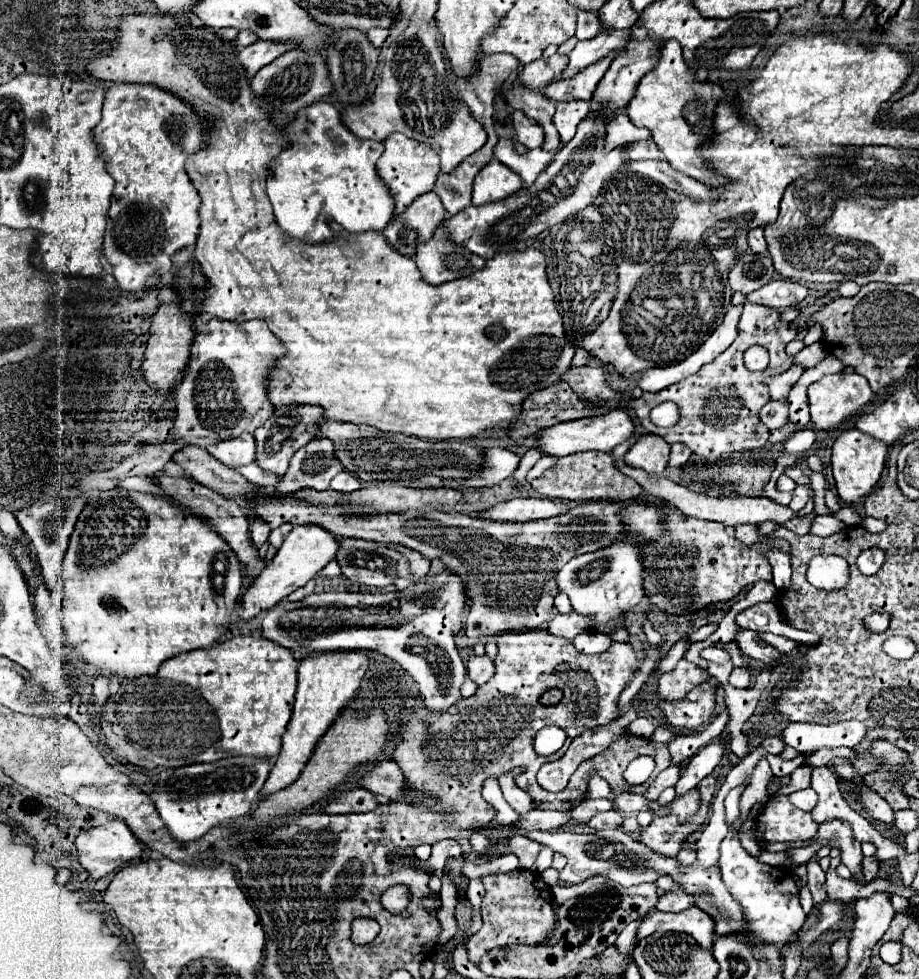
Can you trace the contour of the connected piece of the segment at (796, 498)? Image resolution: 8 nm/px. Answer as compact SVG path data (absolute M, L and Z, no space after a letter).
M804 484L804 486L796 486L796 490L792 492L792 510L802 510L806 506L806 502L812 498L812 486Z

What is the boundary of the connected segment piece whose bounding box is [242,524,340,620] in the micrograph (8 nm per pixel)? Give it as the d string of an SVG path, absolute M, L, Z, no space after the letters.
M296 524L292 528L292 532L286 536L284 544L280 546L280 550L276 552L274 560L264 568L264 572L258 576L258 580L254 580L246 594L242 596L242 618L248 620L248 618L254 618L258 616L260 612L276 606L280 600L288 598L288 594L292 594L294 590L298 590L300 586L304 586L308 580L312 580L330 560L336 558L340 550L340 540L324 530L322 526L316 526L316 524Z

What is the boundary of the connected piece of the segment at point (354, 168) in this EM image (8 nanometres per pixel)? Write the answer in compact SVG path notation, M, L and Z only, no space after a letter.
M316 102L312 106L308 106L304 110L304 128L302 130L294 130L294 136L290 138L290 146L286 146L272 162L270 162L270 168L268 168L268 178L266 178L266 194L272 202L272 208L274 208L274 218L276 218L276 224L292 238L296 240L302 240L306 244L320 244L320 242L326 242L326 240L334 240L334 230L330 228L332 222L340 224L346 232L350 234L362 234L362 232L368 232L368 230L382 230L394 216L394 202L392 202L392 196L388 194L388 190L384 188L384 184L380 184L380 178L378 178L378 172L376 172L376 162L378 158L382 156L384 152L384 144L382 142L374 142L374 140L360 140L356 138L348 128L344 128L344 122L340 118L340 112L336 110L334 104L330 102Z

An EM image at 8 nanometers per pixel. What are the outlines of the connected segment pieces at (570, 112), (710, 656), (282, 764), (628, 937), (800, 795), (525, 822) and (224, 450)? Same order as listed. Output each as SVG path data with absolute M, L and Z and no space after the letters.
M560 102L556 104L556 114L552 118L562 144L570 142L576 134L576 126L578 122L588 114L590 110L590 102Z
M714 644L714 646L708 646L708 648L702 650L702 658L710 660L710 662L716 662L716 664L724 664L724 662L730 660L730 654L724 648L718 648Z
M356 650L356 652L312 652L310 656L306 656L306 658L300 660L300 668L298 668L298 690L296 690L296 702L294 702L292 720L290 720L290 724L288 724L288 730L286 730L284 736L282 736L282 752L280 752L280 756L276 758L276 764L272 766L272 772L270 772L270 776L268 776L268 784L264 784L264 792L262 792L262 796L272 794L272 792L278 792L278 790L286 788L288 784L292 784L292 782L296 780L296 776L300 774L300 768L304 768L304 764L308 762L308 756L312 754L312 748L316 746L316 740L320 740L320 736L328 730L328 724L330 724L330 722L340 714L340 708L344 708L344 704L346 704L346 702L356 694L356 690L360 688L360 682L362 682L364 674L366 674L366 668L368 668L368 656L366 656L366 652L360 652L360 650Z
M640 916L636 922L630 922L630 924L622 930L622 934L618 936L618 940L614 942L614 946L616 946L622 954L626 954L630 960L632 960L632 952L634 952L634 938L636 938L636 932L638 932L638 924L642 924L644 918L646 918L646 916Z
M804 788L804 790L792 792L790 800L802 810L812 810L816 806L816 802L818 802L818 794L812 788Z
M530 810L528 814L520 816L520 828L524 830L556 830L568 824L570 812L552 812L552 810Z
M240 434L238 438L210 446L208 452L226 466L244 466L256 462L256 440L252 434Z

